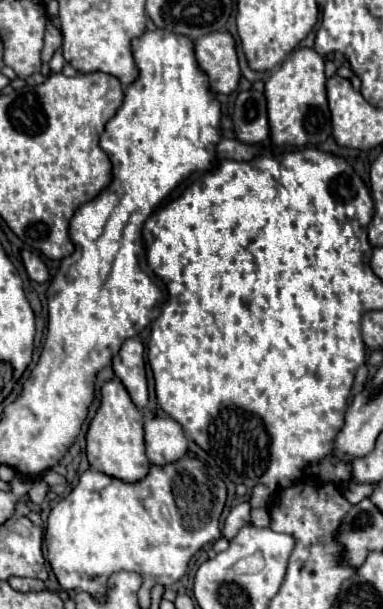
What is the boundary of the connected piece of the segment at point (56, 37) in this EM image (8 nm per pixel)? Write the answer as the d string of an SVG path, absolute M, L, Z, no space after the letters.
M48 21L48 27L46 27L46 37L44 37L44 49L42 49L42 61L48 63L54 55L54 51L62 45L62 35L60 31L52 25L52 21Z

